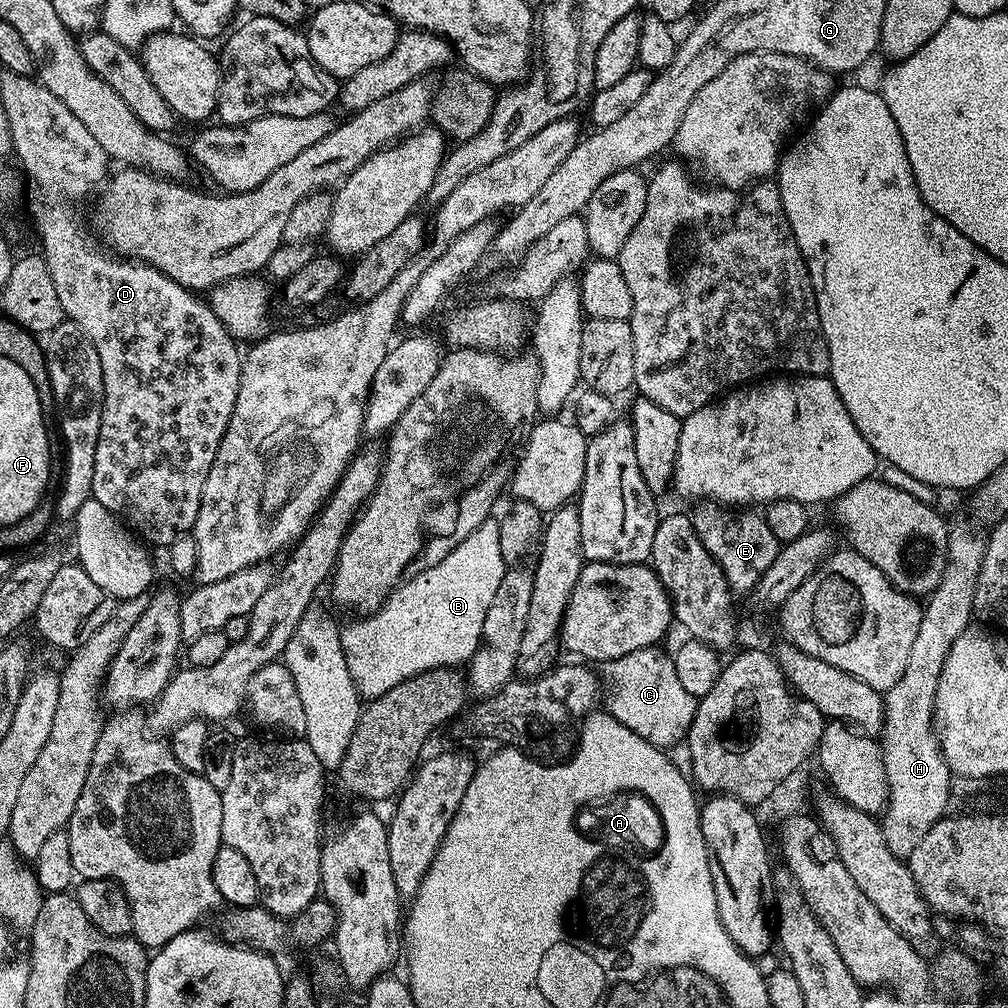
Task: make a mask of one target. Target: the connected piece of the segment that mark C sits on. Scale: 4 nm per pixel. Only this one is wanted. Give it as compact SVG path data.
M659 647L643 648L623 655L622 658L607 661L605 679L610 682L610 705L608 711L616 721L622 722L627 729L638 734L639 737L646 738L648 742L657 748L665 750L670 746L680 743L687 737L689 726L691 726L696 713L698 703L697 697L690 695L682 687L682 682L678 679L677 670L674 668L672 656L669 653L660 651Z

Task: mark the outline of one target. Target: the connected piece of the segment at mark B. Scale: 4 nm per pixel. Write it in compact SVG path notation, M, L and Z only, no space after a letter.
M499 519L484 520L479 525L473 527L472 533L458 545L453 552L444 552L442 562L438 562L433 568L428 568L425 572L417 572L411 578L405 579L393 591L392 595L384 601L371 614L365 615L363 618L356 618L353 624L344 624L340 637L342 638L342 654L346 654L346 666L350 666L350 678L354 678L354 686L359 690L361 697L373 698L380 696L396 686L400 682L406 682L407 679L414 678L416 675L422 674L424 671L432 671L435 668L451 668L453 666L463 665L472 659L477 648L480 647L480 635L482 634L482 622L486 622L486 610L490 610L490 601L494 599L494 594L498 591L498 582L502 582L506 565L502 558L502 546L498 546L498 526Z

